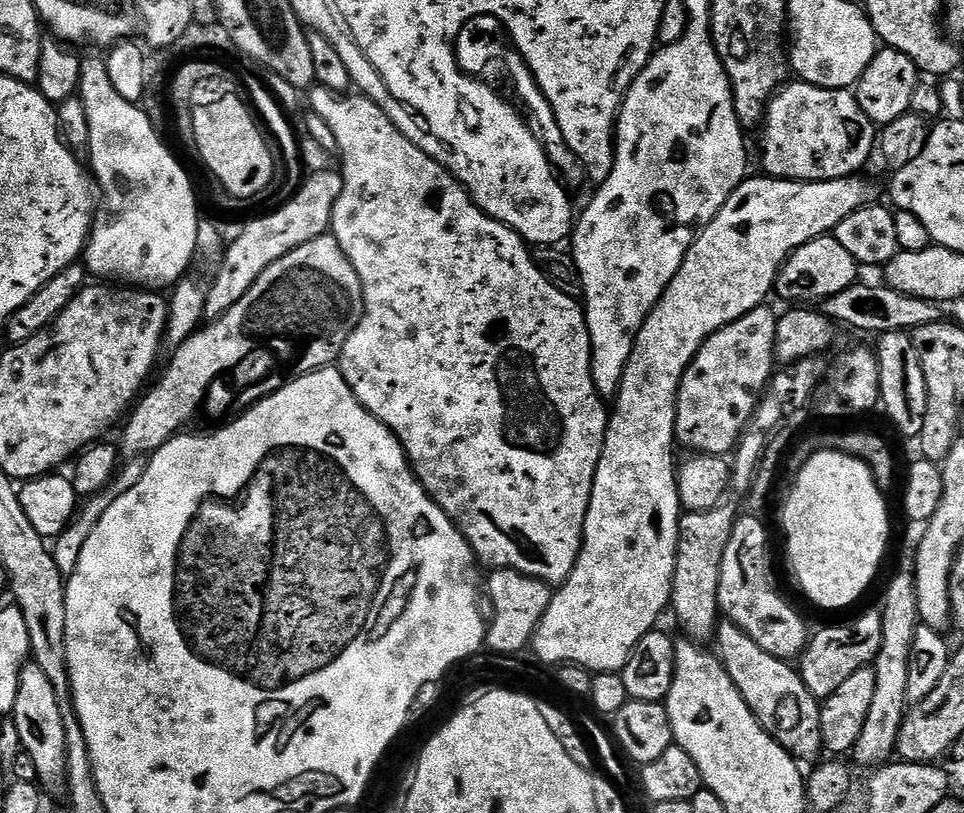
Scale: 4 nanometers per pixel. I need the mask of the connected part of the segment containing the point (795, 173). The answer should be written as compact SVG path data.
M792 83L781 87L763 113L761 169L773 178L785 180L837 180L857 175L872 158L878 143L877 125L860 109L851 91Z

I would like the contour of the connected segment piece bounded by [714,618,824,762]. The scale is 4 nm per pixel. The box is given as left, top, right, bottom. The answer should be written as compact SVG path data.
M727 618L721 619L716 626L715 644L715 651L726 674L730 674L746 706L765 732L769 732L797 761L819 761L824 748L824 739L820 733L821 701L812 696L810 690L806 690L799 671L789 661L780 660L774 654L766 654L766 650L762 650L754 638L750 638Z

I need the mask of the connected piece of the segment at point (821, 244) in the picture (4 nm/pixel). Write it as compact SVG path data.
M835 235L819 236L792 252L776 276L774 292L784 300L793 300L793 305L812 306L815 300L816 303L822 302L834 294L842 294L842 290L857 283L856 271L855 258L842 247L842 242L838 242Z

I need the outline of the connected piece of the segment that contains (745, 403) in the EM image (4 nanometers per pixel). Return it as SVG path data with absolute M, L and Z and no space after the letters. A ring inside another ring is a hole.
M768 306L750 310L742 318L730 322L718 330L711 338L704 341L698 354L685 370L676 399L676 443L681 449L701 456L727 457L740 443L742 433L749 427L756 415L756 405L764 395L773 375L776 359L776 322L777 313L772 313Z

